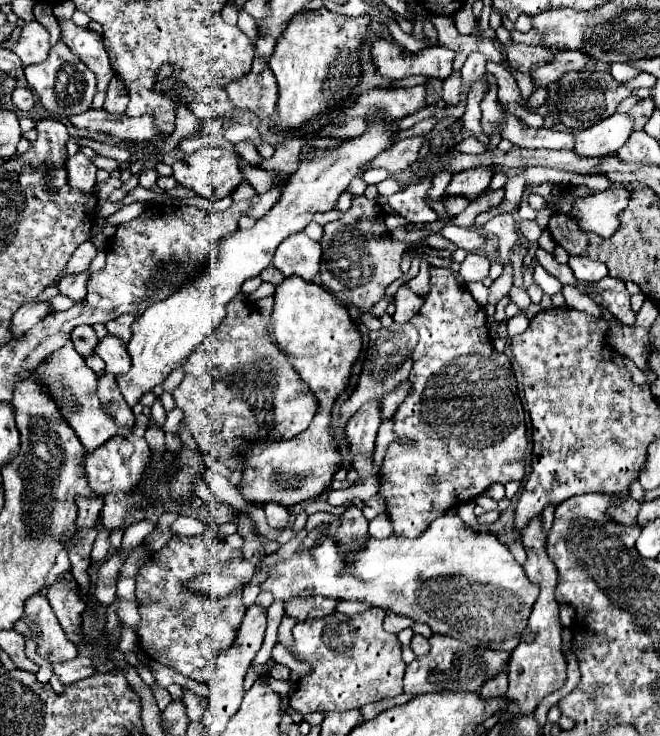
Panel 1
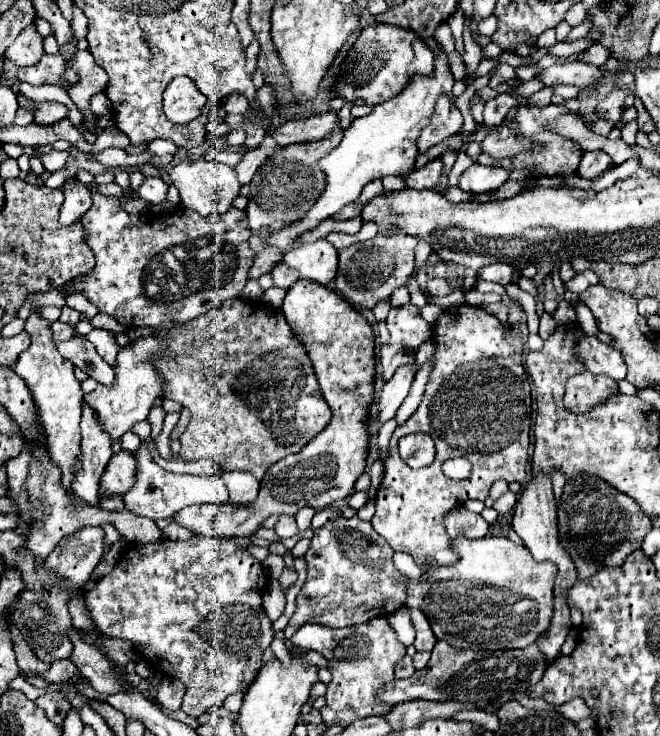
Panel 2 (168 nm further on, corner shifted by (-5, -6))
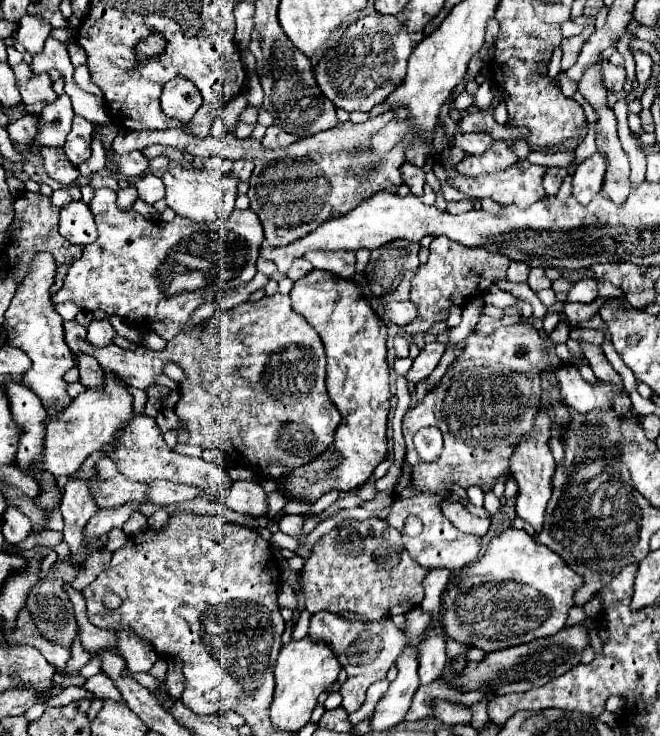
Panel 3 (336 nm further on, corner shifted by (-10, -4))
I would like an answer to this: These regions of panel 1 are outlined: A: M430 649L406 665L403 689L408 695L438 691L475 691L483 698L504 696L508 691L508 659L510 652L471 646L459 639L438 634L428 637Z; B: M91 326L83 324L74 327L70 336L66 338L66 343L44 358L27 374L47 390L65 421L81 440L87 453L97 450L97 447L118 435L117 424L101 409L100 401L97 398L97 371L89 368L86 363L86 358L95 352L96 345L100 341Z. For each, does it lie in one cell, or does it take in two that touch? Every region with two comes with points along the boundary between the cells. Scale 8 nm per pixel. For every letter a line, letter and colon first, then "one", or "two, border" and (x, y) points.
A: two, border (506, 671), (504, 669), (499, 671), (489, 678), (478, 691)
B: two, border (69, 337), (73, 341), (74, 348), (85, 358)

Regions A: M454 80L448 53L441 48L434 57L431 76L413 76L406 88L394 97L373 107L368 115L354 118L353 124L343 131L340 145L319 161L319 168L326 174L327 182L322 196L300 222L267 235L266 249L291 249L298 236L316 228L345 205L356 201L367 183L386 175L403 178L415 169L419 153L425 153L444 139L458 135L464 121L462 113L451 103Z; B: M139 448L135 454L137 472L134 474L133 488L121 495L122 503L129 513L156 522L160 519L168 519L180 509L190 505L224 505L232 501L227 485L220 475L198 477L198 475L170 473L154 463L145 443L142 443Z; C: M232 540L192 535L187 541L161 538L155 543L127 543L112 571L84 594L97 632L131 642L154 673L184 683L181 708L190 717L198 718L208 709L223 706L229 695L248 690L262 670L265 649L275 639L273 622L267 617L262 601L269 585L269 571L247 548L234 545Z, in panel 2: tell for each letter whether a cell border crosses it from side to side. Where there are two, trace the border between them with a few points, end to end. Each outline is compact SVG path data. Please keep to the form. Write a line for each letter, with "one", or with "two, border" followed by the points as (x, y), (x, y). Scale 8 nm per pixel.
A: two, border (450, 96), (443, 95), (436, 101), (429, 122), (417, 138), (419, 152)
B: one
C: one

